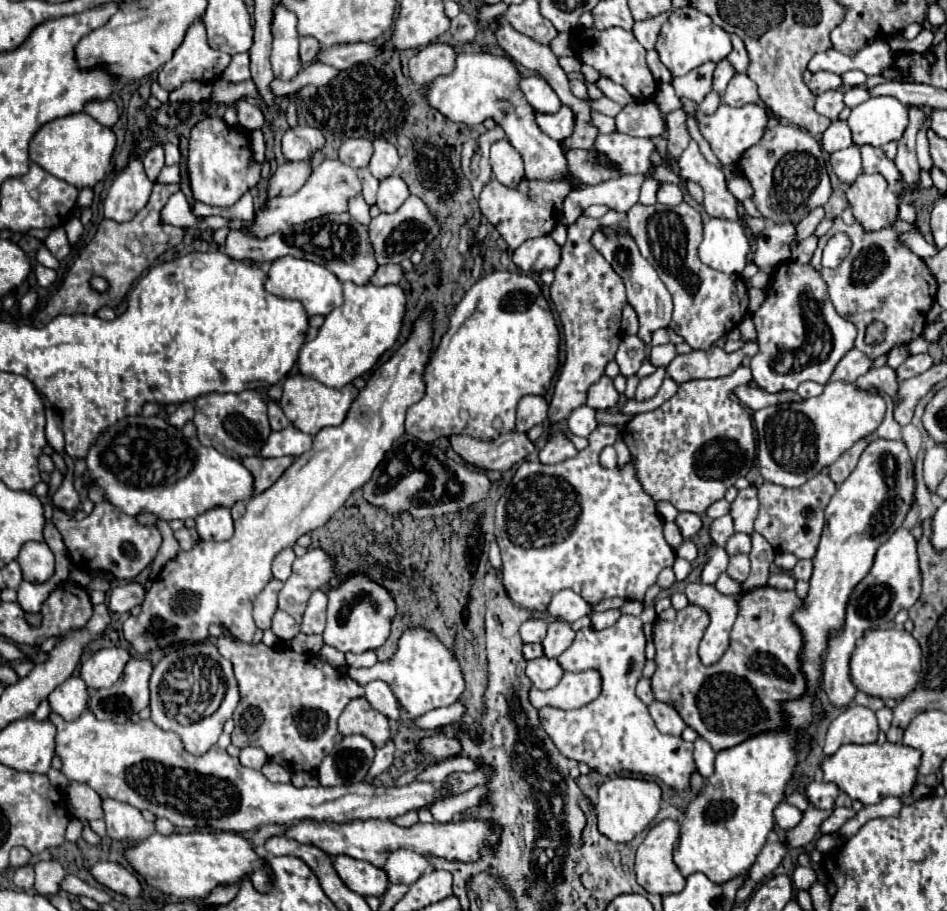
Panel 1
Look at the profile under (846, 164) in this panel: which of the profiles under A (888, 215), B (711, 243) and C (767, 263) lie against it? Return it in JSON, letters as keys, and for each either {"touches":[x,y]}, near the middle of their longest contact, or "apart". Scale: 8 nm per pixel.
{"A":{"touches":[855,179]},"B":"apart","C":"apart"}

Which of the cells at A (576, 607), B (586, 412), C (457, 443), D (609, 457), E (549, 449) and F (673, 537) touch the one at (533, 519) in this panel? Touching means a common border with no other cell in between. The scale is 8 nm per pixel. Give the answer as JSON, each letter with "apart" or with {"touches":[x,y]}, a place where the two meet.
{"A":{"touches":[571,590]},"B":{"touches":[592,430]},"C":{"touches":[521,463]},"D":{"touches":[599,461]},"E":{"touches":[556,462]},"F":{"touches":[664,537]}}

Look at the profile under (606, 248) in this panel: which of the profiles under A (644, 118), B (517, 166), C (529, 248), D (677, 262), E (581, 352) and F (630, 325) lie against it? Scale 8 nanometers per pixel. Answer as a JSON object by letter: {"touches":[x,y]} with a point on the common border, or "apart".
{"A":"apart","B":"apart","C":"apart","D":{"touches":[655,272]},"E":{"touches":[609,264]},"F":{"touches":[636,315]}}

